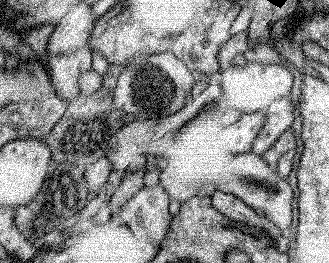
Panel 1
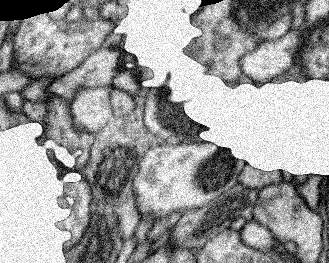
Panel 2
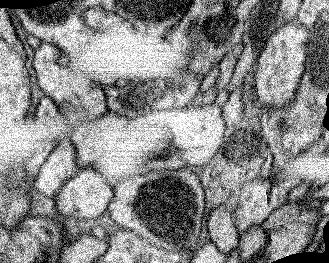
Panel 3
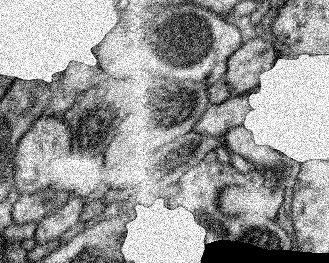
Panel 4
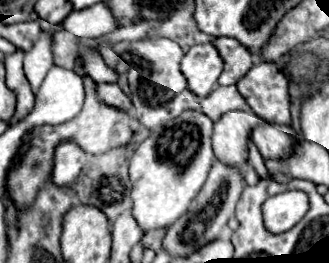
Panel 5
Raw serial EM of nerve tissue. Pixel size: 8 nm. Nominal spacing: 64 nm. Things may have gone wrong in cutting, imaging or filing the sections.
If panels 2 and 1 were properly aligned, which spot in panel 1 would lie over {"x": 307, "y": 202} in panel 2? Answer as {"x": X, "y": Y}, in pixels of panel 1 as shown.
{"x": 281, "y": 172}

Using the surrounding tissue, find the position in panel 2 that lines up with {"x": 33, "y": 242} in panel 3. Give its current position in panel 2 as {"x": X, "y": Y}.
{"x": 324, "y": 66}

